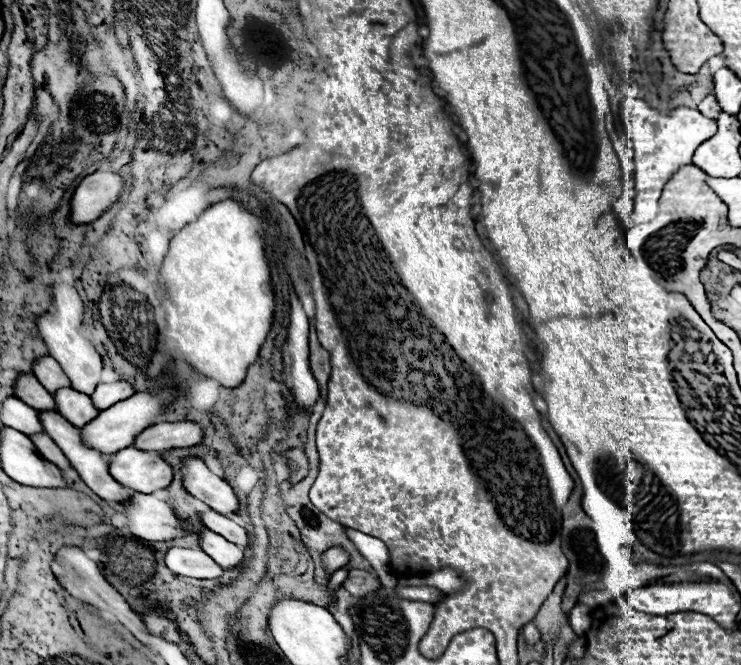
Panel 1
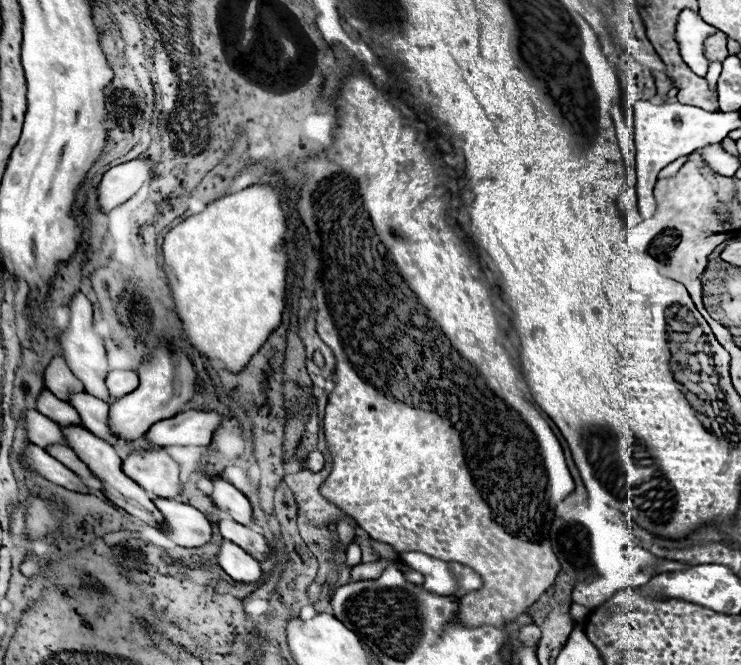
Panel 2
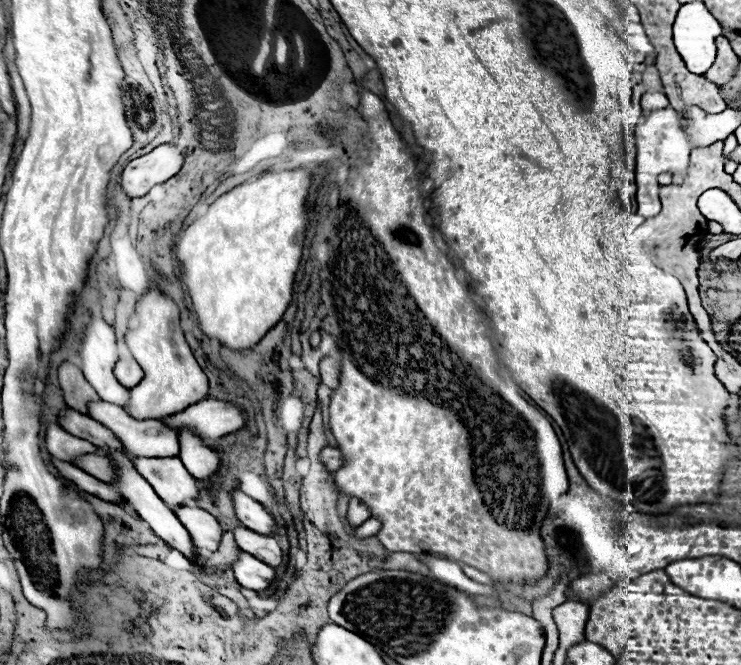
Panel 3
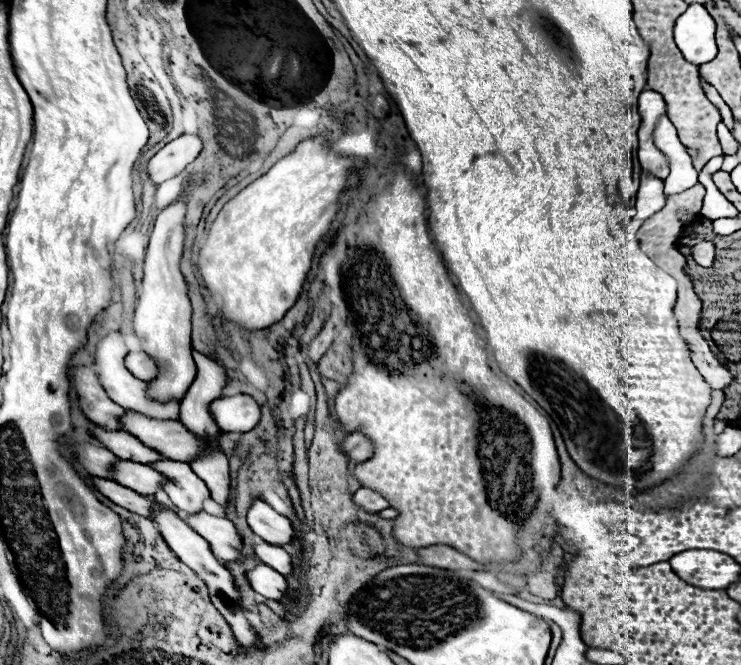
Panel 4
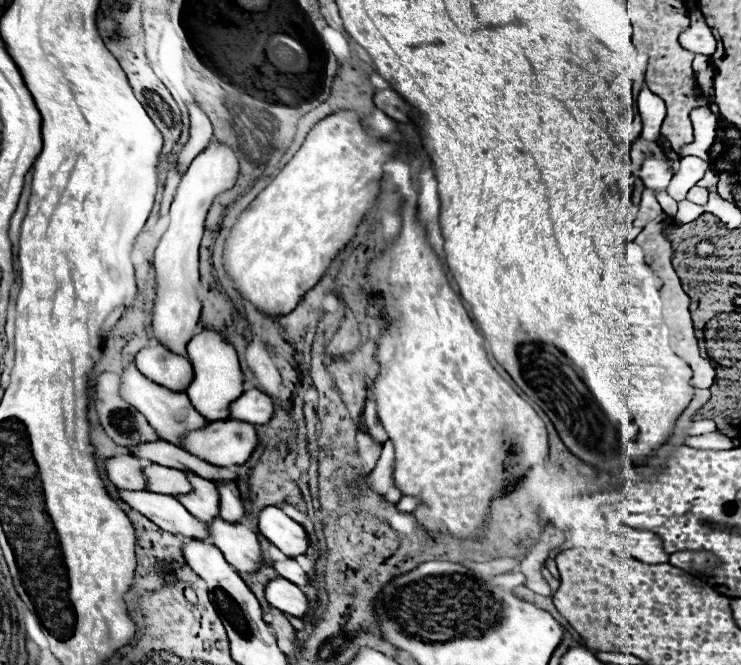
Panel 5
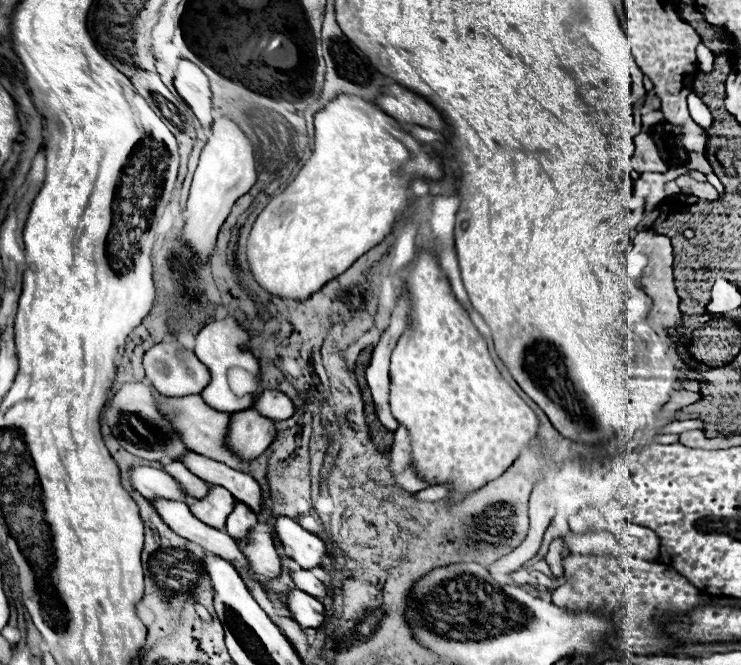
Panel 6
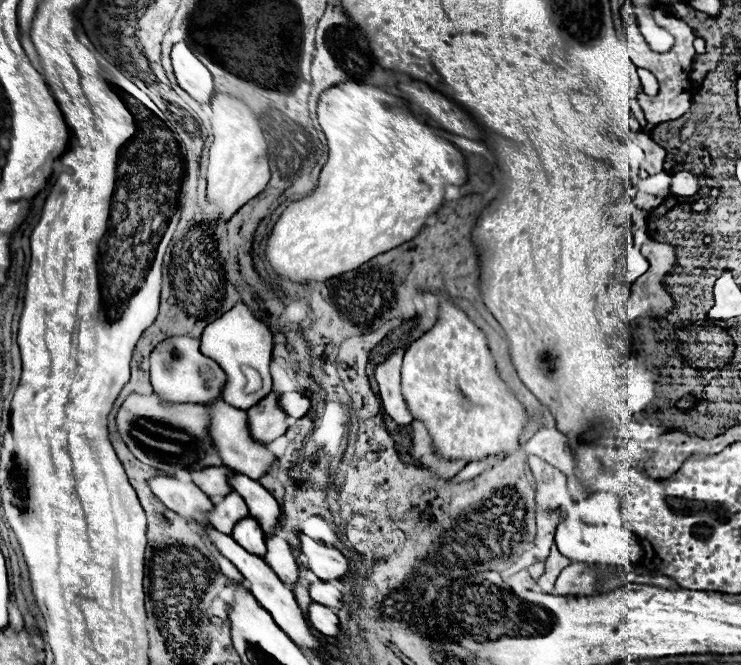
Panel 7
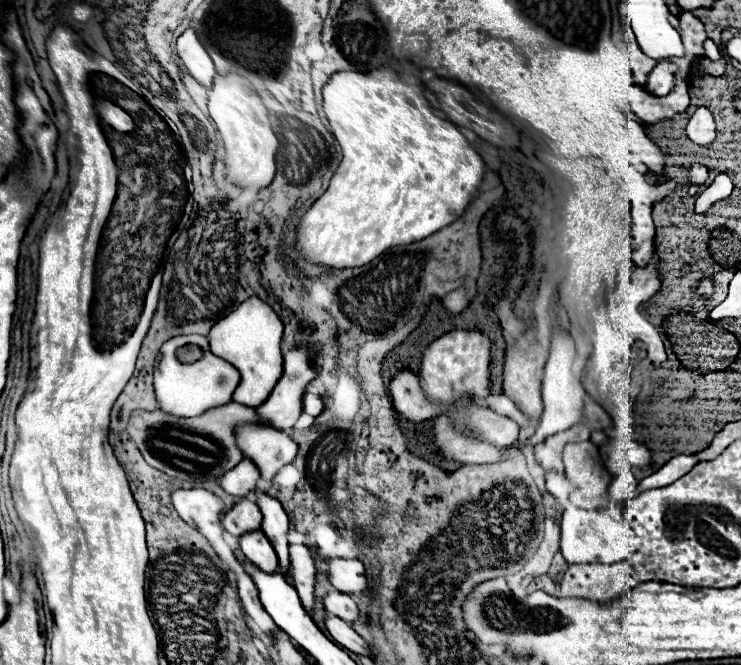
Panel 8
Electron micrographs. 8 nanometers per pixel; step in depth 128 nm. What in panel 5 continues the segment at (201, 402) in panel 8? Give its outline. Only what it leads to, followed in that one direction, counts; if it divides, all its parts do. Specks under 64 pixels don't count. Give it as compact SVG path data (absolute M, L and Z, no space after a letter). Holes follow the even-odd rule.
M162 344L142 348L136 354L136 366L148 380L172 392L184 392L194 380L194 368L190 360L170 352Z

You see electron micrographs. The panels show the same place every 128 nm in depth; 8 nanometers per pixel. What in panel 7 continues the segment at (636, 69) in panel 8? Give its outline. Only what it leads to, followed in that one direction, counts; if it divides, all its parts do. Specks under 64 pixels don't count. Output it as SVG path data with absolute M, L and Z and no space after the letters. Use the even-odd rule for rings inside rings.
M654 8L656 12L652 12L652 16L656 18L658 24L662 24L666 30L670 30L676 38L676 44L670 52L664 52L664 54L658 54L658 52L652 52L648 48L648 44L644 42L644 38L640 36L638 32L638 24L636 24L636 18L624 18L624 26L626 26L626 34L628 34L628 40L630 40L630 46L638 52L638 56L634 56L634 64L638 68L646 68L650 70L658 82L660 82L660 92L658 96L642 96L642 98L636 98L640 108L644 110L644 116L650 124L660 124L660 122L668 122L668 120L678 120L680 116L684 116L688 110L690 110L690 104L692 104L692 80L690 80L690 70L692 70L692 60L696 56L696 50L694 50L694 30L678 20L678 18L668 18L664 16L658 8Z

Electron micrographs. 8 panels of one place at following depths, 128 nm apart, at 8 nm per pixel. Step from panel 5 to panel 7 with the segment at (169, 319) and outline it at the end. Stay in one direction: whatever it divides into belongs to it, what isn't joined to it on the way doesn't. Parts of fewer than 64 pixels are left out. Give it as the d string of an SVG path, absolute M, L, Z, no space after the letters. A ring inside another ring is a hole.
M214 92L210 100L210 120L214 142L210 146L208 164L208 200L220 208L222 218L230 218L248 200L258 196L270 180L270 164L266 156L268 140L262 134L258 116L246 102L232 94Z

